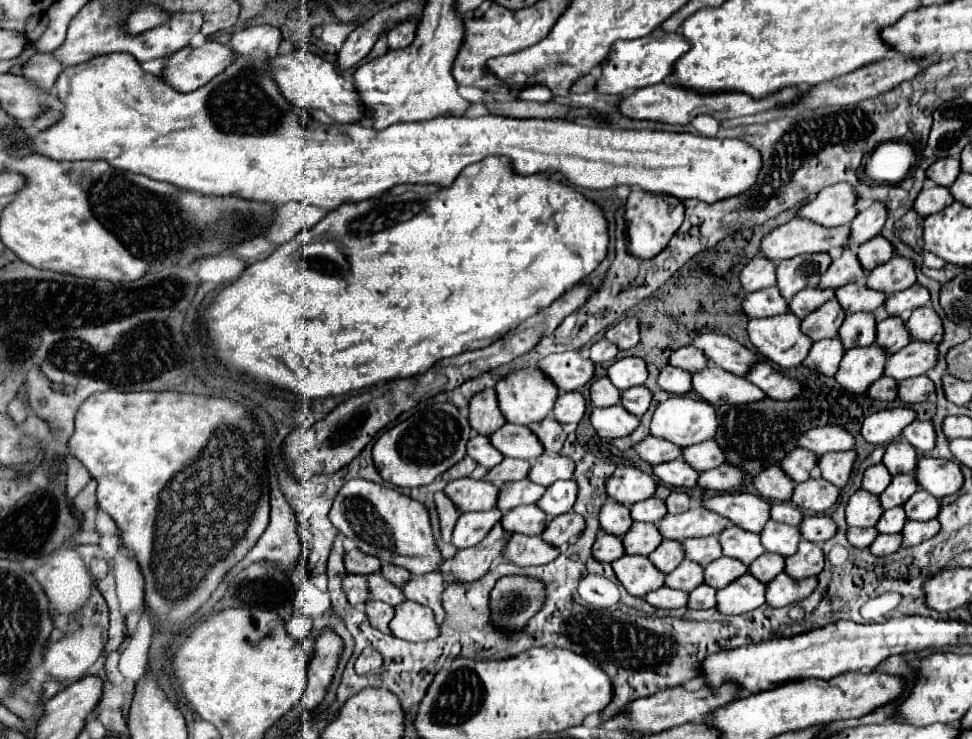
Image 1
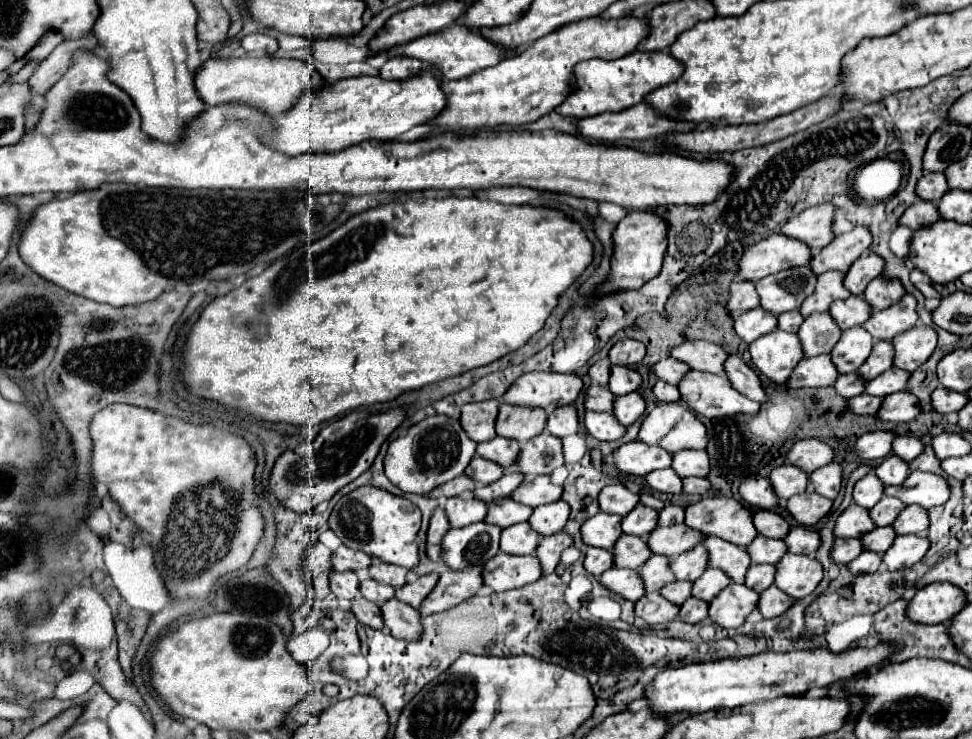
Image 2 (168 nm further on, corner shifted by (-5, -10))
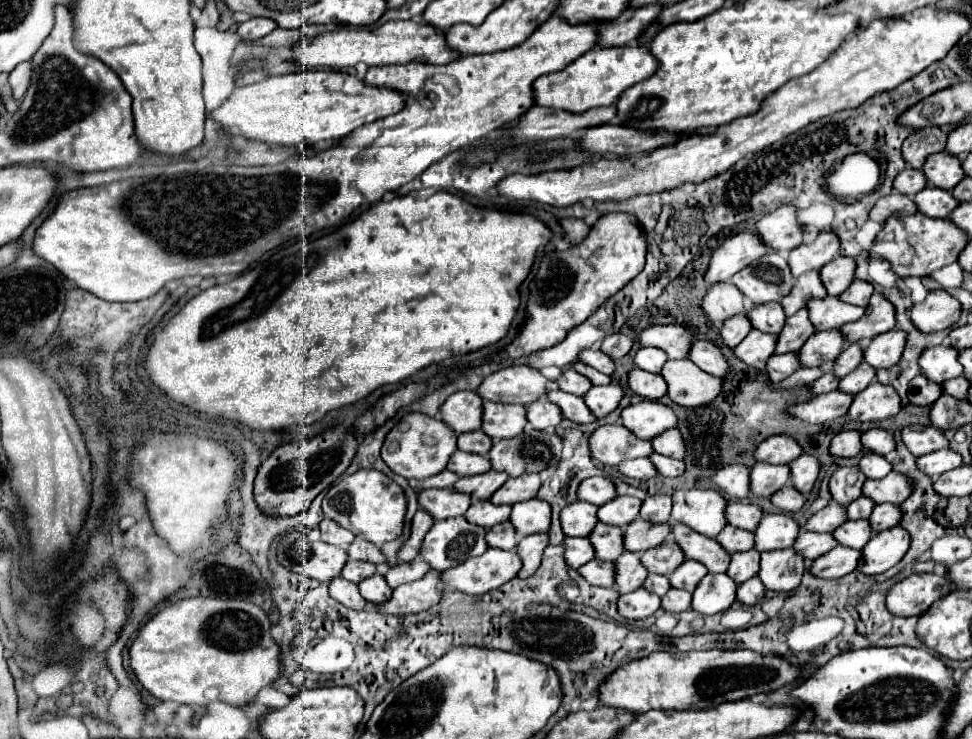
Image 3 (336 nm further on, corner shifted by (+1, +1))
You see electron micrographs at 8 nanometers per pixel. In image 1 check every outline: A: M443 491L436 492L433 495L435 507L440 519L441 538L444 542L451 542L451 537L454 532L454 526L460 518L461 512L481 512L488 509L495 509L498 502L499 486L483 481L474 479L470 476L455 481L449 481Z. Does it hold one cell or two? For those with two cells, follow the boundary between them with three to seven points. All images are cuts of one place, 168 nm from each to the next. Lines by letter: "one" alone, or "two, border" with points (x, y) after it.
A: two, border (442, 492), (452, 501), (461, 511)

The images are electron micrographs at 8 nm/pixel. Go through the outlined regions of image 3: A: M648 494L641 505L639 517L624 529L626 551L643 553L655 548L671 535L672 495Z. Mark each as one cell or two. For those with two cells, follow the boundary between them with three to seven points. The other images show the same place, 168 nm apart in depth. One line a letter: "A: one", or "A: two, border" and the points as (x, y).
A: two, border (639, 517), (654, 523), (670, 522)

